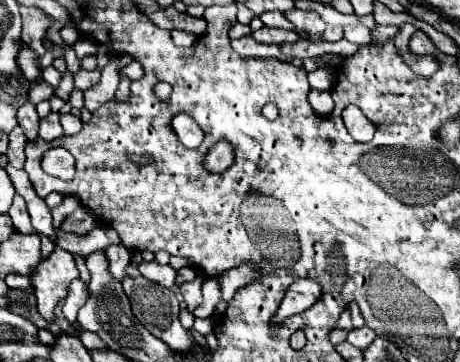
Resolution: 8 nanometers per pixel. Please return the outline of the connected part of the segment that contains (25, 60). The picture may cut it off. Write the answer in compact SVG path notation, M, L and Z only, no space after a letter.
M23 49L21 53L19 53L19 65L21 65L21 71L25 73L25 77L29 79L29 81L37 81L39 77L41 77L41 67L39 67L39 63L37 63L37 59L39 59L39 55L35 53L35 51L31 51L31 49Z

